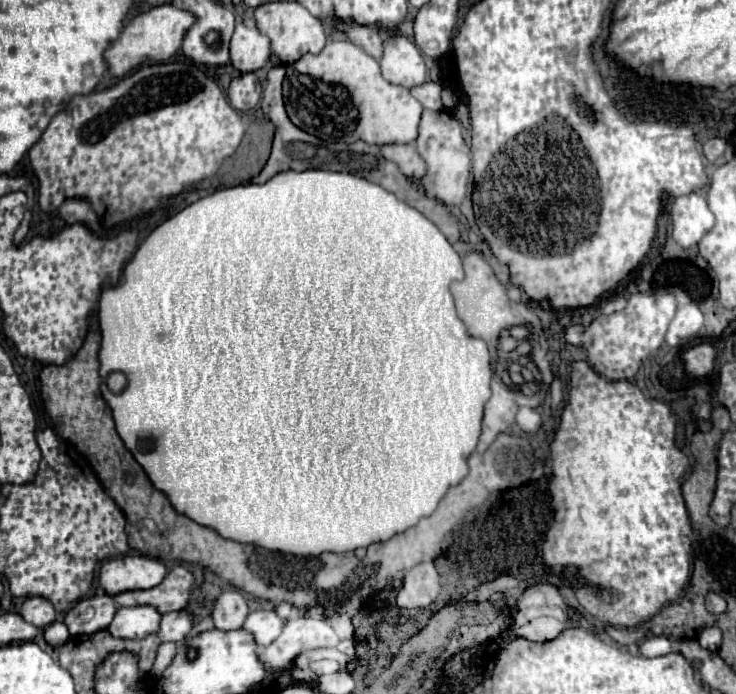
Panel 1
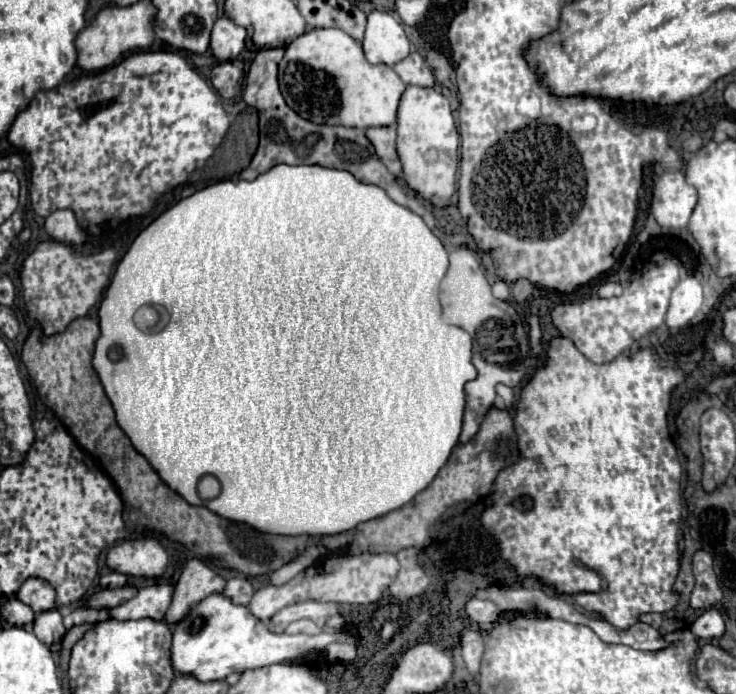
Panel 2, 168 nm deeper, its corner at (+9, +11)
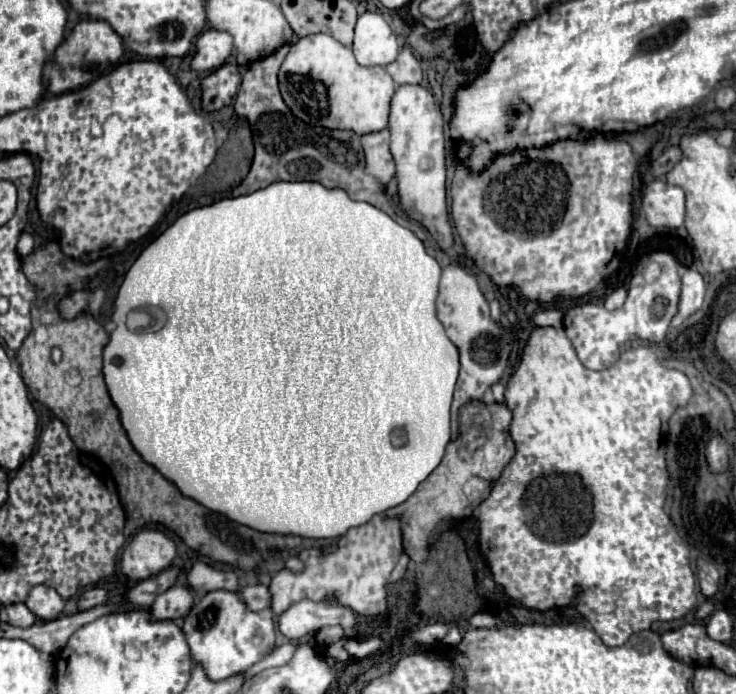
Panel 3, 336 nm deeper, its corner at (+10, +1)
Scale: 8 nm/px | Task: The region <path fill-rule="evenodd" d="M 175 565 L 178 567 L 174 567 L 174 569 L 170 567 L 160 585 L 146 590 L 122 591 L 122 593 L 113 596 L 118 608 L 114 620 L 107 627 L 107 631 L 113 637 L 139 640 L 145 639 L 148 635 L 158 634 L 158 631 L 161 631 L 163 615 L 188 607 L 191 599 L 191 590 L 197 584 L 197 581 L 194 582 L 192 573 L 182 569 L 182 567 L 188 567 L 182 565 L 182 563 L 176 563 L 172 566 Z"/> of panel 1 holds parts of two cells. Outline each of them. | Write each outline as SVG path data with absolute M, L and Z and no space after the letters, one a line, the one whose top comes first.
M176 563L168 569L166 577L160 585L152 587L152 589L122 591L113 596L118 607L132 607L139 605L152 605L157 607L161 615L171 613L171 611L180 611L186 609L190 602L190 594L193 587L197 584L194 582L192 573L188 573L188 568L182 563Z
M152 605L118 607L107 631L113 637L139 640L158 634L161 631L161 622L161 612Z

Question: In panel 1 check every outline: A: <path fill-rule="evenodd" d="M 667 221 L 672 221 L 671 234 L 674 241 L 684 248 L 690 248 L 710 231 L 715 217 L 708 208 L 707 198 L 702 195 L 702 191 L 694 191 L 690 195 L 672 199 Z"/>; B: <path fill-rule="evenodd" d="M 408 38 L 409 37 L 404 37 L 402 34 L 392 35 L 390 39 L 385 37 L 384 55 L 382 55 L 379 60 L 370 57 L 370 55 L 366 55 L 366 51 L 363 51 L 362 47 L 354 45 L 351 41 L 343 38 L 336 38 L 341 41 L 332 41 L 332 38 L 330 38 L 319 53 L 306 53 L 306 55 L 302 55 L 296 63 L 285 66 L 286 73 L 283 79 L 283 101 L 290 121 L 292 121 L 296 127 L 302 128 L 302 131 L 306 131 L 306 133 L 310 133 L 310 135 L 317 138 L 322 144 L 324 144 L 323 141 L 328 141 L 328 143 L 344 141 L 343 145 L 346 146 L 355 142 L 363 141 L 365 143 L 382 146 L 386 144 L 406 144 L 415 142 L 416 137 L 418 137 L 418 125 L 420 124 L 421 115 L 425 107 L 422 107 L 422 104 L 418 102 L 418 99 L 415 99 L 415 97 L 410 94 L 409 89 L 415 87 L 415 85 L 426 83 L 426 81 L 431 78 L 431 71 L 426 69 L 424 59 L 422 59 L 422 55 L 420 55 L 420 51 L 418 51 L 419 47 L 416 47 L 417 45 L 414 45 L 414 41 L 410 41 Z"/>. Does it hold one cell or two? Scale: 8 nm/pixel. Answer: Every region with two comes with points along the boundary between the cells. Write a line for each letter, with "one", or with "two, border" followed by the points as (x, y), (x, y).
A: one
B: two, border (379, 60), (380, 74), (390, 82), (405, 86), (408, 89)

